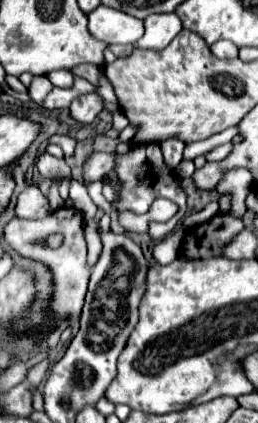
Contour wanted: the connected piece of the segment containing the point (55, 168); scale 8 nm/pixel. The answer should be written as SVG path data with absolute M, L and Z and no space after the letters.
M43 152L37 160L37 168L45 178L55 180L57 176L69 176L69 166L65 164L65 160L59 160L55 156L51 156L49 152Z

